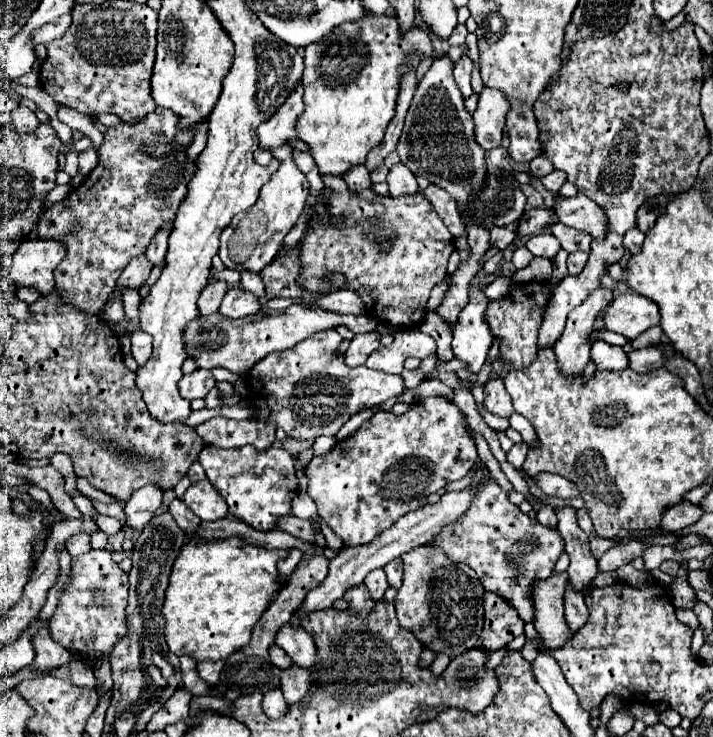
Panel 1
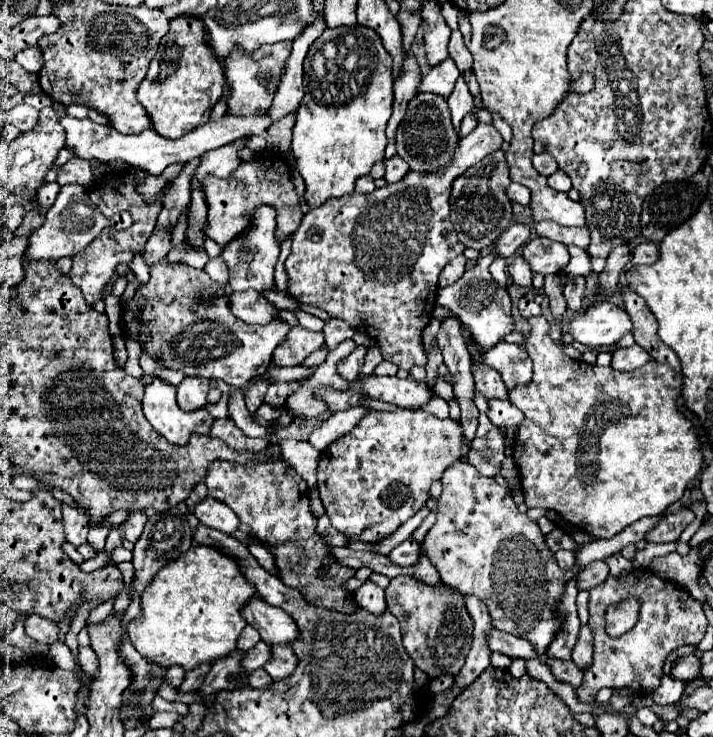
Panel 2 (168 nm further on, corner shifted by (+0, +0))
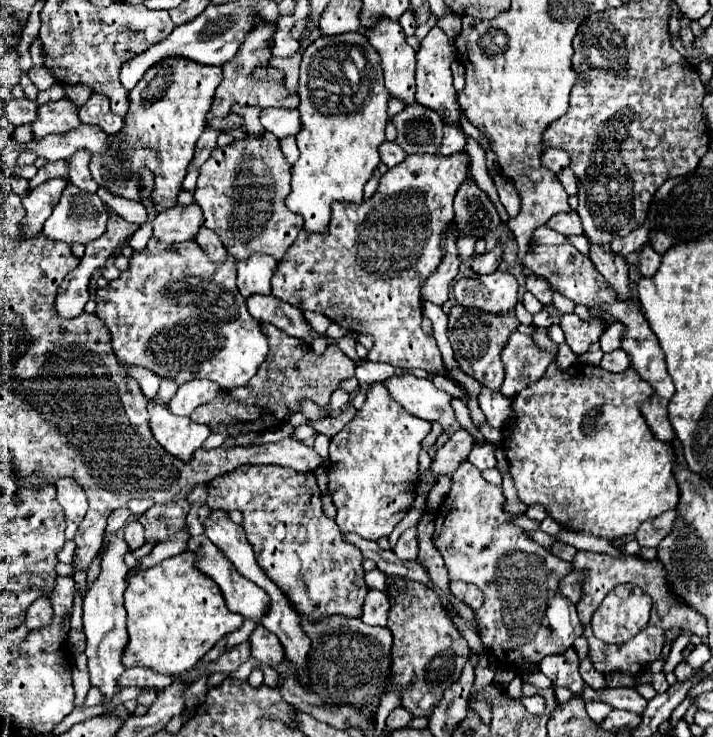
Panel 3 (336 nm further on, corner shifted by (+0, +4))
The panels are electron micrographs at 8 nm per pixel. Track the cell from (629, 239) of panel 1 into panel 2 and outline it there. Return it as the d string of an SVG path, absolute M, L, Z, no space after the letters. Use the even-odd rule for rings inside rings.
M642 242L632 250L632 264L652 264L658 256L658 244Z

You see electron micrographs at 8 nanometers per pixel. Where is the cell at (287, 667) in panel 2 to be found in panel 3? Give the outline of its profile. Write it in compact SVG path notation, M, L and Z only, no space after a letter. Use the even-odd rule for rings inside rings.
M258 626L250 634L250 650L254 658L268 666L278 666L284 660L284 650L280 650L280 642L276 642L276 636L264 630L264 626Z

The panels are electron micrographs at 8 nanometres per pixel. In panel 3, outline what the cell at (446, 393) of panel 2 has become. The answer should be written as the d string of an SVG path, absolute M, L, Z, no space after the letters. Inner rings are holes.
M452 398L451 404L461 427L465 428L476 442L482 442L484 437L474 426L466 404L457 398Z

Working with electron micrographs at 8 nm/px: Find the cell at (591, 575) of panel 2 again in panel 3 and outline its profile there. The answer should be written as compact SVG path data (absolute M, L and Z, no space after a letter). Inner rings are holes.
M570 572L566 578L560 580L560 592L572 600L574 604L580 600L580 594L582 594L582 580L584 580L584 574L582 572Z

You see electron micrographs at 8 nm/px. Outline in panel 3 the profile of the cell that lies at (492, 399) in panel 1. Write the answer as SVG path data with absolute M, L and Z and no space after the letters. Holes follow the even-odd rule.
M452 306L448 316L448 338L454 350L454 358L458 362L458 368L478 380L482 386L490 390L500 390L504 382L504 364L502 364L502 350L508 344L508 338L516 328L520 326L520 320L516 318L514 310L508 314L486 314L478 308L464 308L464 306Z

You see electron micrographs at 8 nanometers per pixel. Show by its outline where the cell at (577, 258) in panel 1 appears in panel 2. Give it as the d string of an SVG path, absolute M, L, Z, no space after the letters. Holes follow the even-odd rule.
M576 276L571 282L565 285L563 295L568 309L573 312L579 312L581 310L585 289L586 278L583 276Z

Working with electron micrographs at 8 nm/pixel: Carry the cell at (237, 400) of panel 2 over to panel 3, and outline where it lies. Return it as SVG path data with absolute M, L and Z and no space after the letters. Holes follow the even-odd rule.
M150 238L142 252L134 252L128 270L122 270L106 288L96 290L94 312L112 336L112 350L122 366L142 366L160 378L170 378L178 386L194 378L216 382L230 390L244 386L260 368L268 354L268 340L260 334L260 324L248 314L244 296L236 286L236 264L228 256L224 262L206 258L196 240L166 244Z

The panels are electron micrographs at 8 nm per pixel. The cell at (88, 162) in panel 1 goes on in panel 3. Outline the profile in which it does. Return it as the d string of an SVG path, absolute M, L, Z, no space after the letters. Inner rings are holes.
M64 160L60 162L48 162L44 168L38 170L38 174L30 180L30 188L28 190L34 190L36 186L40 186L42 182L50 180L50 178L66 178L68 176L68 164Z

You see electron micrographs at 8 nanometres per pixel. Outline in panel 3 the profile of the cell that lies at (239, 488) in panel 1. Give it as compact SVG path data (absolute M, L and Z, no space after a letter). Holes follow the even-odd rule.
M240 466L232 474L216 476L208 482L208 508L216 510L240 510L244 516L242 528L248 536L248 542L254 548L256 562L266 572L270 580L274 580L280 590L292 602L292 608L306 616L308 622L320 622L328 616L340 614L346 618L360 618L360 610L364 604L364 596L368 594L368 586L364 582L362 568L362 552L344 540L338 524L324 516L320 504L320 490L312 478L312 474L296 472L284 466Z

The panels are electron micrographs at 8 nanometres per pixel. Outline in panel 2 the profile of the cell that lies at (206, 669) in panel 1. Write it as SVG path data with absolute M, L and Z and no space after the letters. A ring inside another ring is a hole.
M172 666L168 672L166 672L166 682L168 684L172 684L174 688L178 688L180 686L180 682L184 680L184 676L186 676L186 672L184 672L184 668L180 668L180 666Z

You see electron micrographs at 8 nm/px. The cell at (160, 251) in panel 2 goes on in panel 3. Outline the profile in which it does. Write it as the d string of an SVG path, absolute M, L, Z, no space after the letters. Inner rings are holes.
M194 202L190 206L174 206L152 220L154 236L164 242L186 242L196 238L202 226L202 208Z

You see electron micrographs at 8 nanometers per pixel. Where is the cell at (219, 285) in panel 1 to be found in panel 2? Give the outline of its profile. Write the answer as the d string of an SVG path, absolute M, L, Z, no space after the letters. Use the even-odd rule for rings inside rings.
M218 256L218 258L214 258L214 260L210 260L208 264L206 264L206 268L204 268L204 272L216 282L216 284L220 284L220 286L228 286L228 268L224 266L224 260Z

